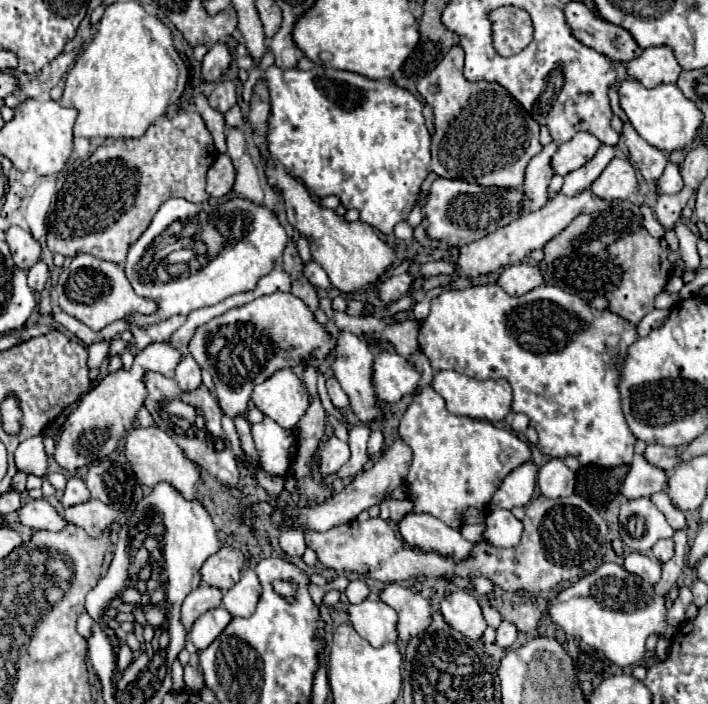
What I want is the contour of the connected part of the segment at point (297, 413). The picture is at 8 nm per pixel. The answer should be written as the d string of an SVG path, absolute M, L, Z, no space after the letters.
M280 370L254 388L254 406L286 430L296 430L308 410L308 392L292 370Z

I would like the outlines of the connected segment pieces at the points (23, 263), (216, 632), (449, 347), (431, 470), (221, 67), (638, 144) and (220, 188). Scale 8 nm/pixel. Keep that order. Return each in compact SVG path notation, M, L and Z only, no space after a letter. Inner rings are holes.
M12 226L6 232L6 242L10 246L16 266L22 270L30 270L42 258L42 248L34 240L34 236L26 230L20 230L18 226Z
M222 606L208 610L194 622L190 630L190 640L198 650L204 650L220 636L220 632L230 624L230 620L232 620L230 612Z
M470 286L464 290L450 290L450 292L442 292L438 296L434 296L430 300L430 314L428 318L422 322L420 334L418 334L418 342L420 342L420 350L426 354L426 358L430 360L430 366L434 372L440 370L456 370L460 374L484 380L484 378L504 378L510 382L512 390L514 390L514 402L512 402L512 410L514 412L524 412L530 418L530 426L536 428L538 432L538 450L544 456L550 458L566 458L566 456L574 456L578 458L580 464L598 464L604 468L616 468L622 464L632 464L634 458L634 444L636 444L636 436L630 432L624 412L622 412L622 402L620 402L620 390L618 390L618 380L620 380L620 368L624 366L624 358L626 358L626 350L628 346L632 346L638 340L638 330L636 324L624 320L622 316L610 312L610 310L598 310L594 308L590 302L562 290L556 286L540 286L530 290L524 296L508 296L500 286ZM608 348L616 348L618 352L618 368L612 366L612 358L608 354Z
M432 386L420 390L412 400L400 420L398 432L414 452L412 466L406 476L406 486L414 500L412 512L428 512L452 528L460 528L460 512L468 506L476 506L486 512L488 500L500 482L512 470L532 460L530 446L514 432L496 428L486 420L450 414Z
M216 42L208 54L204 56L202 60L202 78L206 82L214 82L214 80L220 80L222 78L222 72L230 66L232 62L232 54L230 54L230 48L222 42Z
M624 124L622 134L624 134L626 146L630 150L630 160L634 162L634 166L642 172L646 182L656 184L664 172L666 162L668 162L664 152L660 152L658 148L650 146L646 140L642 140L630 124Z
M222 154L216 158L216 164L212 164L212 168L208 170L208 186L206 192L214 198L226 196L232 192L234 186L234 166L230 162L230 156Z

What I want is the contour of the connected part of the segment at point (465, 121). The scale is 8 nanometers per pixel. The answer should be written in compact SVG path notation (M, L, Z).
M452 46L440 64L418 82L418 92L434 108L436 134L432 138L430 170L446 178L478 182L482 186L520 188L532 156L542 146L538 142L540 126L528 112L496 82L470 82L462 74L464 50Z

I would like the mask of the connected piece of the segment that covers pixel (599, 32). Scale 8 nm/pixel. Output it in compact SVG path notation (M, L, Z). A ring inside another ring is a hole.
M570 2L568 8L564 8L566 20L572 28L572 34L586 46L594 48L596 52L608 56L610 60L628 62L636 56L640 56L642 48L636 44L632 34L624 30L622 26L616 26L604 18L600 18L596 12L592 12L582 2Z

